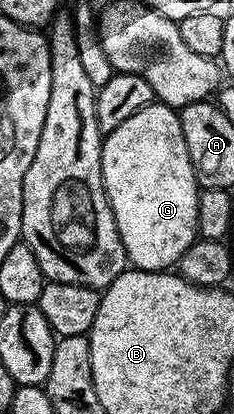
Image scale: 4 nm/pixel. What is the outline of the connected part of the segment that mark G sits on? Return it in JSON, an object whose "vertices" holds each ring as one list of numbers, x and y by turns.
{"vertices":[[160,102,148,104,147,106,143,106,143,110,131,114,131,118,127,118,127,122,123,122,123,126,115,126,115,130,107,133,101,142,101,177,103,178,105,193,109,199,109,205,115,214,115,226,119,230,119,238,125,247,126,261,132,267,140,268,143,272,160,272,172,269,180,261,181,255,191,247,193,241,198,239,199,236,197,230,199,185,197,183,197,174,193,171,193,163,187,154,187,142,183,138,183,126,181,125,178,109,171,108,168,104]]}

